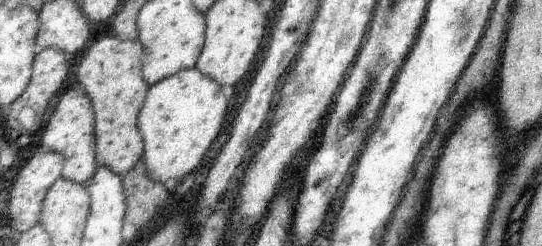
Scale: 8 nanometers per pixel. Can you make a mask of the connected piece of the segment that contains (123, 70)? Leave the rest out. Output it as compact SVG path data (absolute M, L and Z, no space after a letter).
M115 33L113 36L106 35L89 47L81 60L76 75L81 87L91 97L93 108L96 110L97 157L99 157L100 167L109 167L122 177L136 168L144 156L145 139L139 130L139 120L152 88L147 79L143 77L144 53L145 47L140 40L123 41Z

